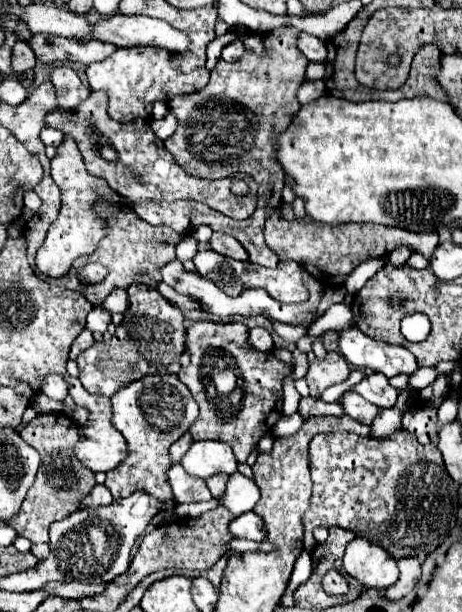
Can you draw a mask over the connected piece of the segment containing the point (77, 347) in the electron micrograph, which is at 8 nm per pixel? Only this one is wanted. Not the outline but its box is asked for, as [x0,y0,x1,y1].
[70,329,94,359]

